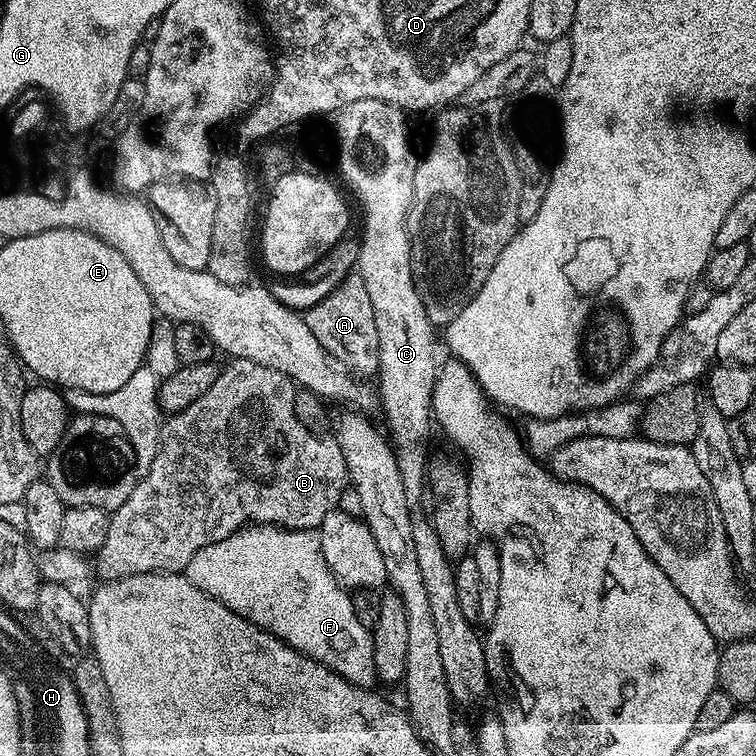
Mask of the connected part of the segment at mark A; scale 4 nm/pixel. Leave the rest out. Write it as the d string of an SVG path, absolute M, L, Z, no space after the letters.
M349 274L326 298L303 313L310 334L346 371L357 378L375 377L380 370L378 358L378 326L374 326L374 306L366 294L366 282L358 274Z

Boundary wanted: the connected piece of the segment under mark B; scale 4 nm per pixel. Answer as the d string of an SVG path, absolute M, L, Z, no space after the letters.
M235 358L227 361L228 365L220 368L220 373L217 378L214 379L214 384L207 390L206 394L203 394L196 402L193 402L186 409L181 412L171 413L163 421L160 427L160 445L157 446L157 456L153 460L153 464L146 468L146 471L137 479L134 490L130 490L130 498L126 498L126 502L122 502L122 506L118 506L116 511L111 513L108 521L108 533L106 534L106 542L100 547L100 551L94 560L94 572L101 577L101 581L107 582L109 580L121 580L127 576L133 576L134 574L146 574L147 572L179 572L183 573L187 569L188 563L194 558L194 554L198 554L198 550L202 550L206 546L210 546L214 542L222 542L222 538L230 538L241 528L249 524L274 524L282 528L311 528L313 530L319 529L320 523L326 518L328 512L333 511L337 507L336 504L340 500L340 495L343 494L344 488L349 487L350 481L348 478L348 467L346 466L346 458L342 456L342 450L340 449L340 443L335 440L331 435L325 434L319 436L314 434L310 430L306 430L306 426L302 426L302 422L298 422L298 417L294 414L294 398L296 397L298 388L294 383L292 377L288 376L285 372L279 372L278 370L270 370L270 366L258 366L258 362L250 362L249 360L237 360Z

